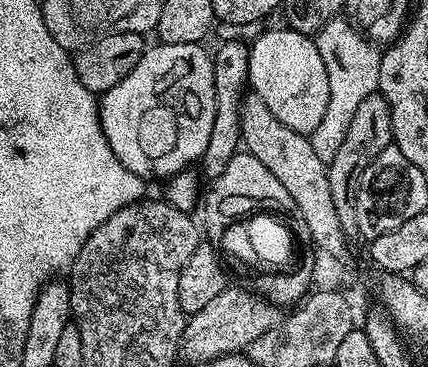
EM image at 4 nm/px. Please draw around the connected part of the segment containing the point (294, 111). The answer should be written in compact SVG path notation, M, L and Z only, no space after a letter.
M281 28L268 30L260 34L250 46L250 68L248 80L251 93L262 96L266 108L286 124L286 128L294 128L294 132L311 135L314 128L318 128L322 115L326 112L326 104L330 101L330 80L326 76L326 64L322 64L322 56L318 56L315 41L309 35L299 34L296 30Z

